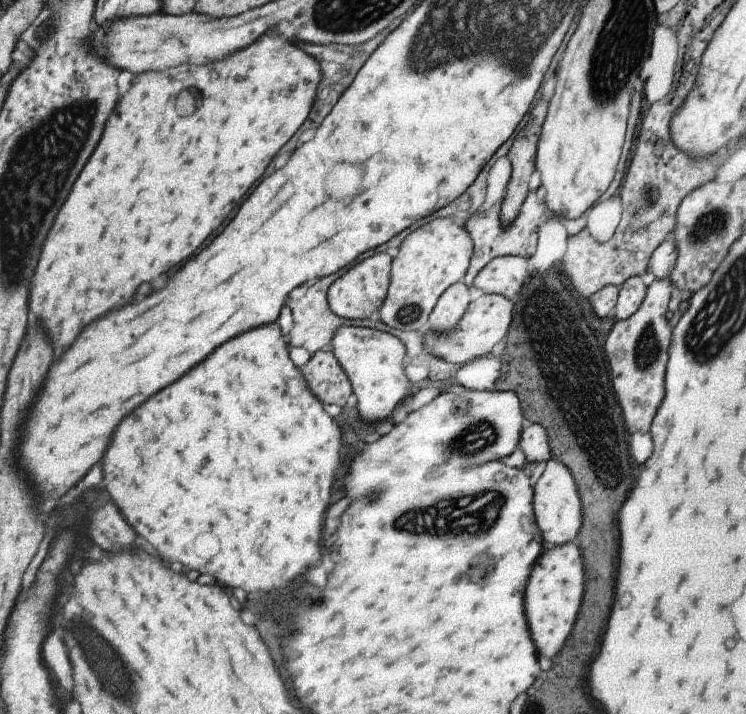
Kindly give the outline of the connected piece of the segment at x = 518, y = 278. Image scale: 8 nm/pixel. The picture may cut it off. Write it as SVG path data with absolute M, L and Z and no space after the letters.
M513 255L494 258L484 266L476 278L474 287L484 293L497 293L506 296L510 301L516 298L531 277L529 260Z

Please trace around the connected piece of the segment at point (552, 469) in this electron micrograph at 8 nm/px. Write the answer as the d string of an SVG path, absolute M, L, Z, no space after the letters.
M549 459L544 474L534 486L534 517L548 547L576 541L584 520L581 500L577 482L574 481L570 470L556 459Z

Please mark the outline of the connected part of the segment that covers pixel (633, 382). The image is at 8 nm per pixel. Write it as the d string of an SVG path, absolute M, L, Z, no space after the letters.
M669 278L655 279L647 286L647 293L640 308L627 319L617 321L604 342L612 386L623 410L624 424L630 434L650 430L652 418L665 395L666 365L673 331L668 325L666 312L673 287Z

